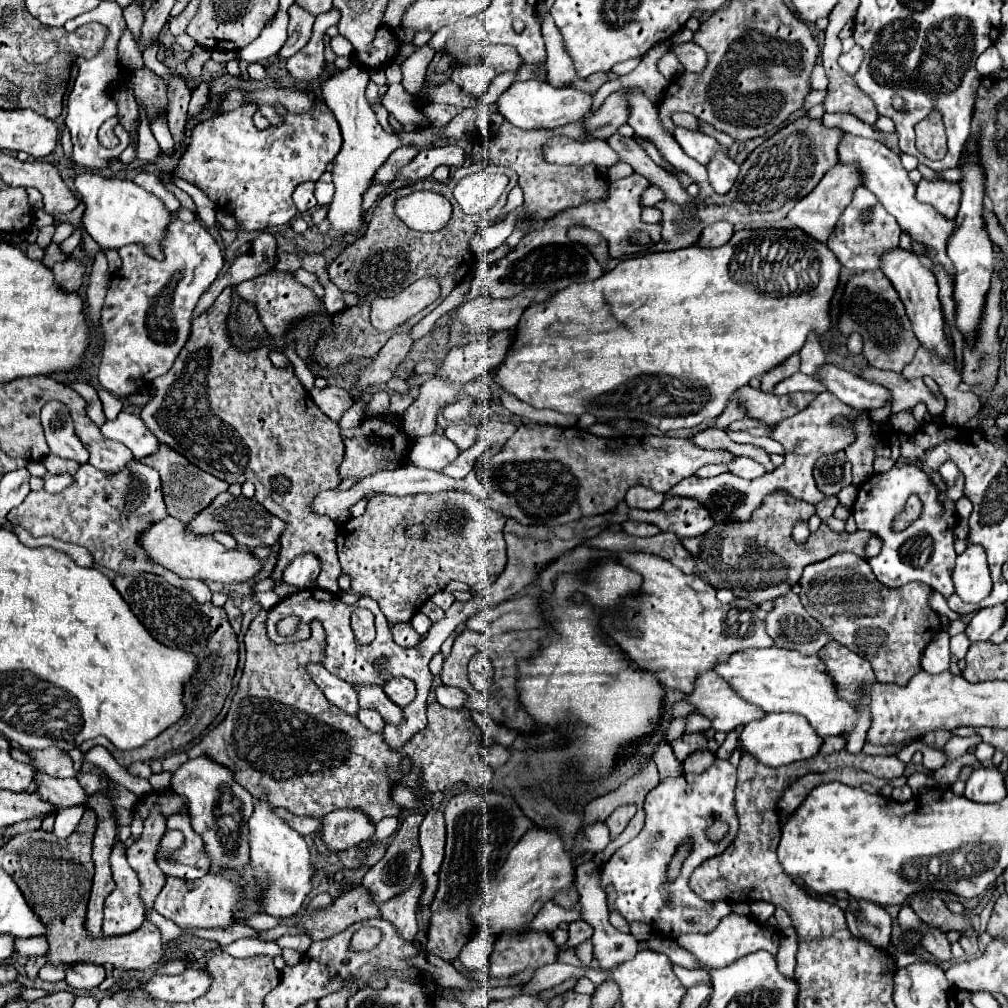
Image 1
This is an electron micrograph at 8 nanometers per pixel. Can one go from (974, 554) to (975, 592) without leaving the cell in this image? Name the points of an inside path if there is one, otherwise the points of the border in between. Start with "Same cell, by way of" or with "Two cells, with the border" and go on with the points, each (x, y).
Same cell, by way of (982, 582)

